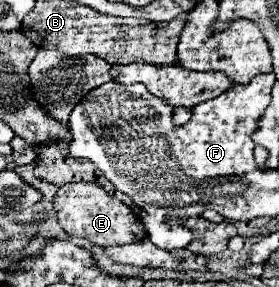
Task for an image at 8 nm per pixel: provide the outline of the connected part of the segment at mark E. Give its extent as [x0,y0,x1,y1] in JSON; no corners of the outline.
[54,194,148,246]

